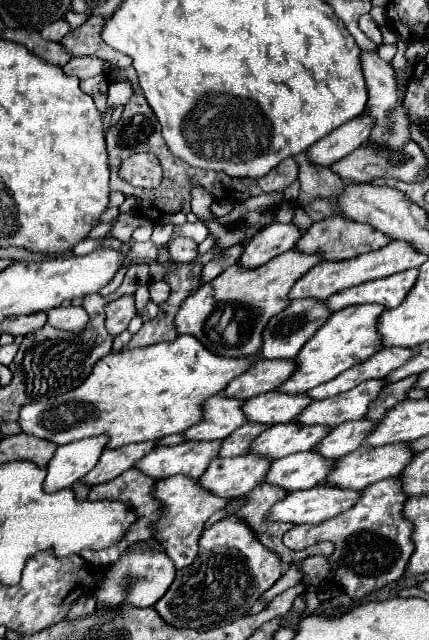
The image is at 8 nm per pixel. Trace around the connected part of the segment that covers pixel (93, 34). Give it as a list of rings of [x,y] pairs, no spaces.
[[[88,16],[88,20],[74,28],[72,32],[68,32],[68,36],[64,36],[60,40],[60,46],[70,54],[70,56],[98,56],[102,60],[108,60],[110,64],[116,64],[118,68],[128,68],[132,64],[132,60],[112,48],[108,48],[102,40],[100,40],[100,28],[104,24],[102,16]]]

